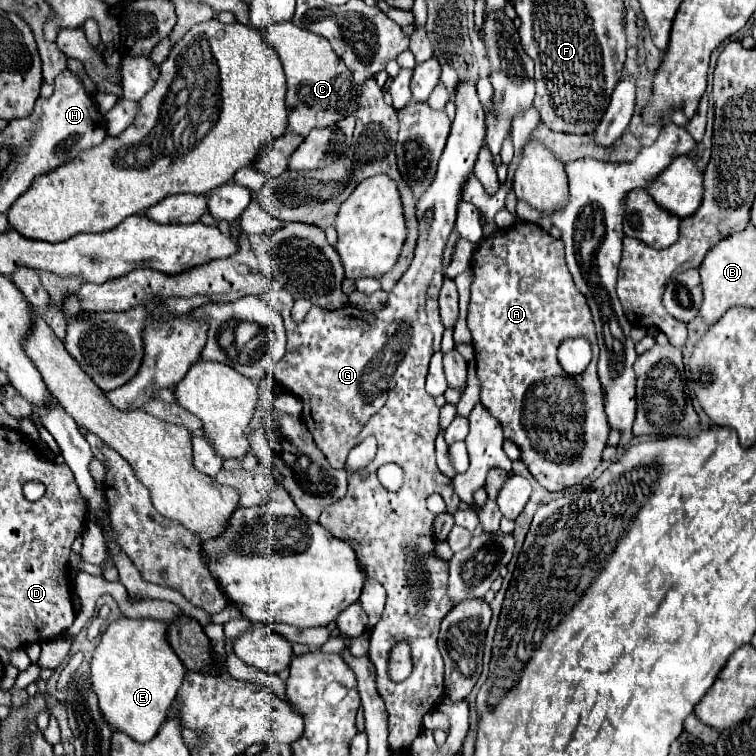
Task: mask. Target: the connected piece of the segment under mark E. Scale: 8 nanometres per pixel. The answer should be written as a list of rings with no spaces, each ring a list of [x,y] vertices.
[[[119,618],[117,622],[111,622],[107,626],[91,660],[89,680],[99,700],[101,716],[105,716],[105,722],[111,726],[113,732],[125,732],[131,736],[131,740],[139,744],[153,740],[153,736],[159,732],[161,724],[167,718],[167,710],[171,702],[175,700],[181,688],[181,680],[185,676],[185,666],[181,664],[181,660],[177,658],[177,654],[169,648],[165,640],[165,628],[167,628],[167,622],[159,622],[159,620]]]

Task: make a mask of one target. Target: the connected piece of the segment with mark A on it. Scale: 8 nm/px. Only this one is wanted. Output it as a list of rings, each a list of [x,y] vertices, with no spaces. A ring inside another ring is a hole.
[[[517,224],[509,230],[499,230],[497,236],[481,242],[471,258],[471,266],[475,278],[467,324],[473,334],[481,404],[499,420],[505,438],[521,448],[521,462],[545,490],[557,494],[581,486],[581,482],[603,462],[601,454],[607,448],[611,428],[609,420],[605,420],[601,382],[597,380],[599,348],[591,310],[567,270],[563,242],[543,232],[537,224]],[[569,338],[585,338],[593,348],[593,358],[581,374],[567,374],[557,360],[559,346]]]

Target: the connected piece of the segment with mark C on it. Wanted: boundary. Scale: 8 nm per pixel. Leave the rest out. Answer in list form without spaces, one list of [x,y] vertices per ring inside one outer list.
[[[279,22],[265,30],[269,46],[277,52],[287,76],[287,130],[307,136],[313,128],[329,126],[357,110],[357,90],[345,62],[333,52],[329,40],[297,28],[293,22]]]

